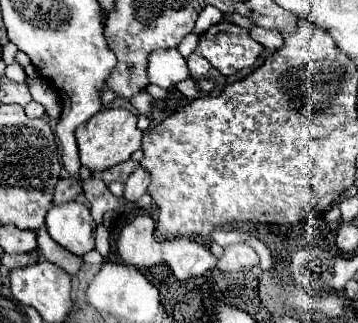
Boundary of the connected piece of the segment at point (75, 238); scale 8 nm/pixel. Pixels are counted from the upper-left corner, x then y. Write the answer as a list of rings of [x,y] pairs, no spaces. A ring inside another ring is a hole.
[[[65,202],[63,206],[51,206],[47,212],[47,230],[55,242],[69,252],[83,256],[95,248],[95,220],[89,208],[81,202]]]

